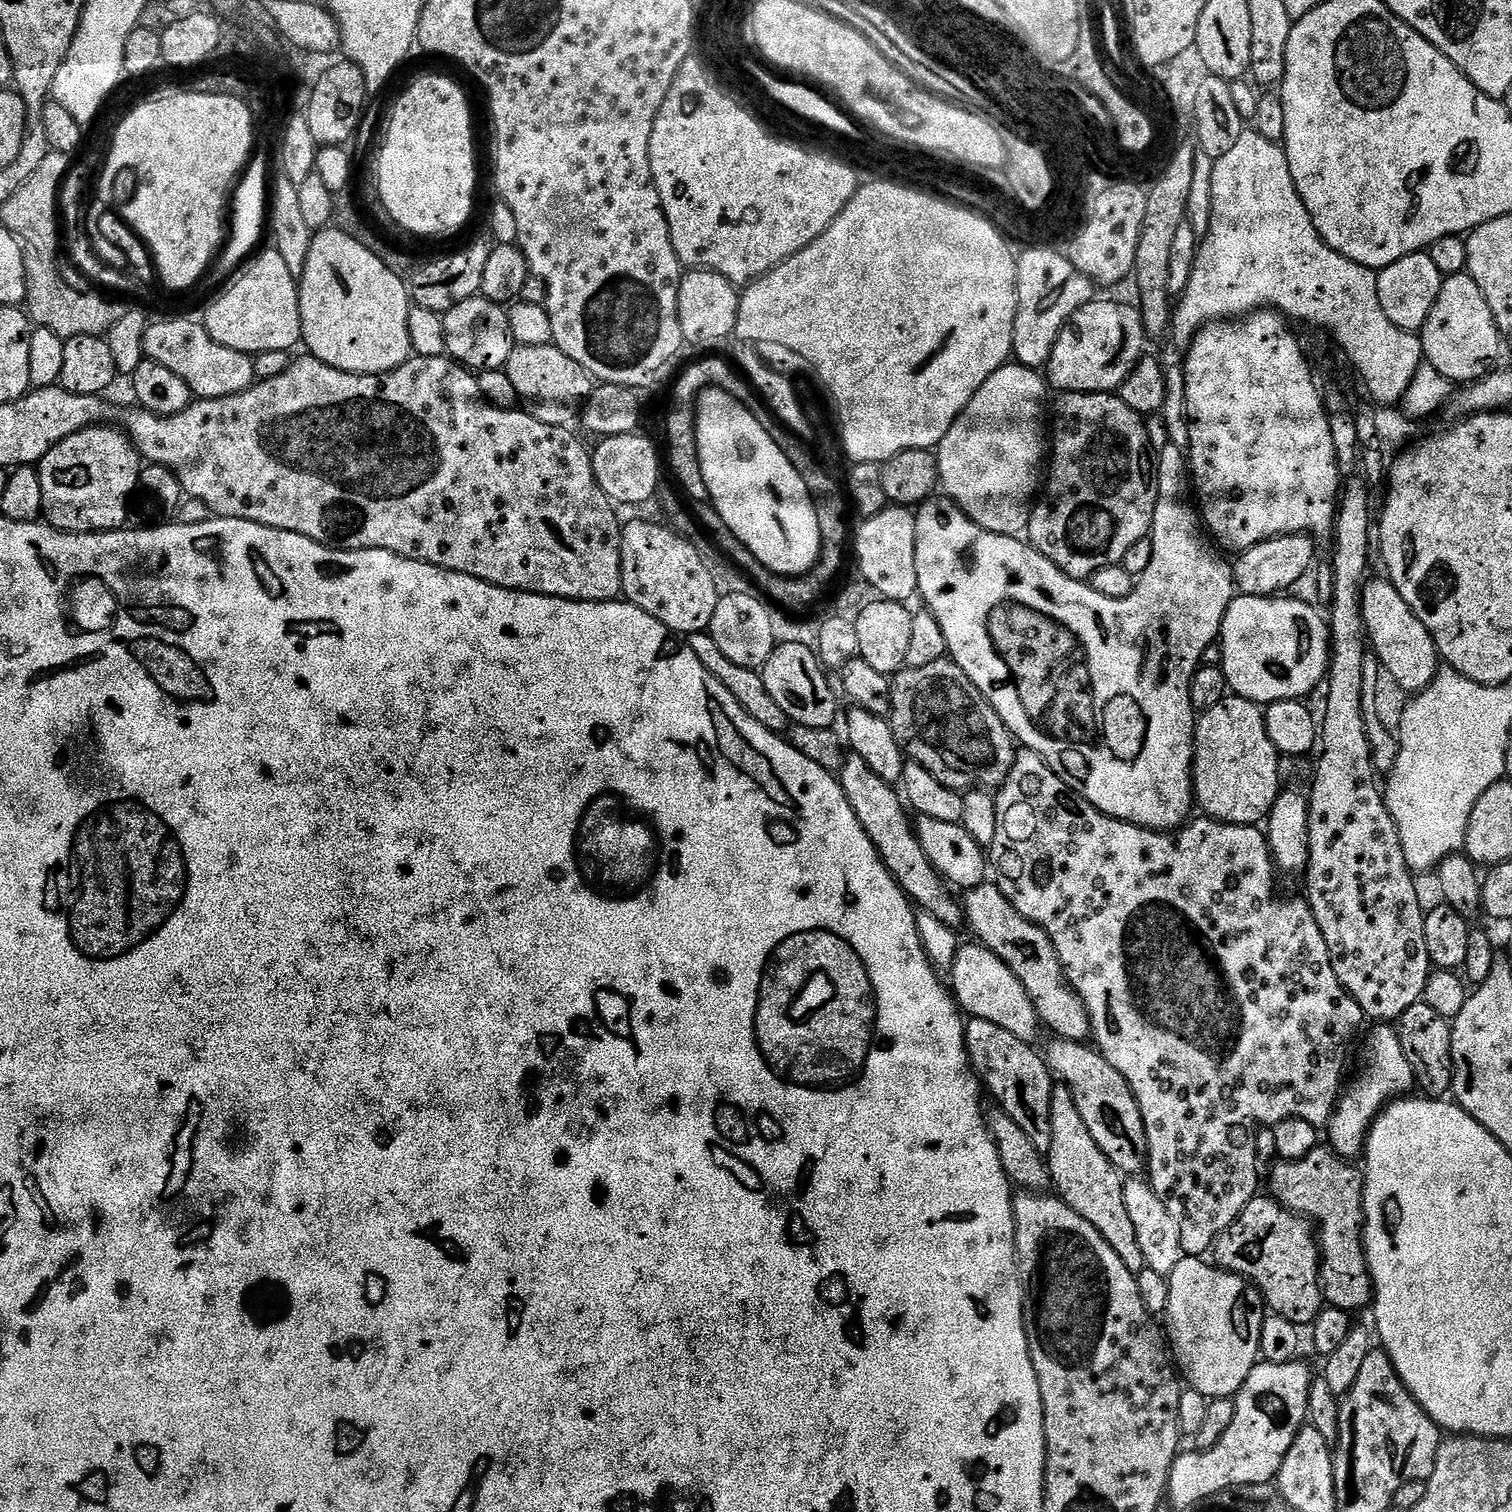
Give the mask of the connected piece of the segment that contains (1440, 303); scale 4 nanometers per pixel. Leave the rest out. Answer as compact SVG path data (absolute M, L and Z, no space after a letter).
M1467 271L1444 277L1434 310L1430 310L1430 318L1426 318L1418 335L1426 363L1456 386L1484 379L1493 371L1495 364L1492 363L1500 356L1501 330L1494 322L1494 314L1490 314L1486 294L1478 290L1478 282L1474 282Z

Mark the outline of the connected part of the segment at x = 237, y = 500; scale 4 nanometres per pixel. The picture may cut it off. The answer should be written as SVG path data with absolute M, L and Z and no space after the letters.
M303 355L297 360L295 357L278 378L261 380L245 392L226 398L197 399L182 414L156 416L144 408L132 406L124 416L123 431L148 464L160 464L168 469L180 483L185 497L201 500L216 518L238 518L278 530L290 530L328 548L343 548L345 552L363 548L390 550L399 556L458 574L470 574L482 582L515 592L539 592L541 596L561 596L564 600L615 600L621 595L622 520L616 517L617 509L602 486L598 486L598 478L594 478L589 445L584 445L574 433L568 432L572 430L558 424L538 422L538 418L523 410L495 408L480 393L476 376L447 355L434 358L413 355L402 366L383 372L381 376L350 374L326 366L326 362L314 355Z

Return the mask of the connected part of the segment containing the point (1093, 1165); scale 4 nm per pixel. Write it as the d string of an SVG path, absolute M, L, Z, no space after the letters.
M1057 1083L1050 1098L1050 1150L1046 1153L1048 1172L1052 1176L1052 1188L1058 1193L1059 1199L1070 1206L1106 1242L1110 1242L1114 1254L1122 1258L1126 1270L1139 1273L1145 1264L1142 1249L1138 1246L1138 1237L1134 1225L1126 1214L1123 1184L1125 1177L1098 1150L1098 1142L1090 1138L1090 1130L1086 1130L1086 1122L1082 1122L1082 1114L1078 1114L1078 1106L1074 1106L1074 1094L1062 1083Z

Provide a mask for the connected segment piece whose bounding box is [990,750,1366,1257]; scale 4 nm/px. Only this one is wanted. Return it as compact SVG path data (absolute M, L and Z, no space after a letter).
M1027 750L1017 751L1013 765L1010 766L1010 774L1006 778L1006 782L995 793L995 797L998 834L994 834L994 842L990 849L990 864L994 872L996 868L997 874L1000 875L998 886L1006 894L1006 898L1010 898L1014 910L1018 910L1018 914L1022 914L1030 922L1034 922L1042 930L1046 930L1050 942L1054 942L1054 950L1064 967L1064 979L1071 984L1074 991L1080 996L1081 1002L1088 1007L1088 1017L1092 1020L1090 1036L1093 1041L1096 1039L1094 1041L1095 1047L1100 1055L1106 1058L1106 1062L1110 1062L1110 1066L1114 1066L1114 1070L1118 1070L1118 1074L1122 1074L1122 1078L1126 1078L1126 1082L1138 1102L1138 1110L1142 1110L1142 1122L1148 1139L1146 1179L1151 1184L1154 1194L1162 1200L1166 1210L1170 1212L1170 1217L1174 1218L1175 1225L1178 1226L1178 1238L1181 1242L1183 1255L1185 1257L1203 1257L1205 1255L1204 1251L1207 1248L1209 1251L1215 1245L1216 1239L1234 1223L1238 1214L1242 1214L1242 1210L1246 1210L1249 1202L1258 1195L1259 1188L1256 1187L1259 1184L1261 1187L1262 1184L1262 1172L1256 1168L1255 1142L1258 1129L1261 1126L1278 1125L1290 1118L1310 1122L1317 1130L1323 1129L1327 1125L1328 1119L1332 1117L1332 1111L1336 1108L1336 1102L1342 1095L1342 1085L1345 1083L1344 1063L1348 1060L1348 1047L1351 1046L1352 1039L1355 1038L1356 1031L1360 1028L1360 1023L1365 1023L1364 1011L1358 1006L1358 1002L1354 1002L1350 993L1344 989L1342 982L1338 982L1338 974L1334 974L1334 966L1330 962L1330 950L1326 950L1326 938L1322 938L1322 930L1318 930L1318 922L1314 922L1314 914L1310 910L1307 899L1279 900L1276 897L1276 876L1278 877L1278 872L1274 867L1272 850L1268 846L1268 837L1259 827L1251 824L1222 824L1219 820L1199 818L1200 820L1194 821L1195 819L1193 819L1191 822L1185 823L1179 830L1153 832L1151 828L1143 828L1137 824L1115 820L1106 814L1102 814L1102 810L1098 810L1090 802L1081 800L1076 793L1068 789L1066 782L1062 782L1062 778L1058 778L1058 774L1054 774L1054 770L1048 768L1048 763L1037 752Z

